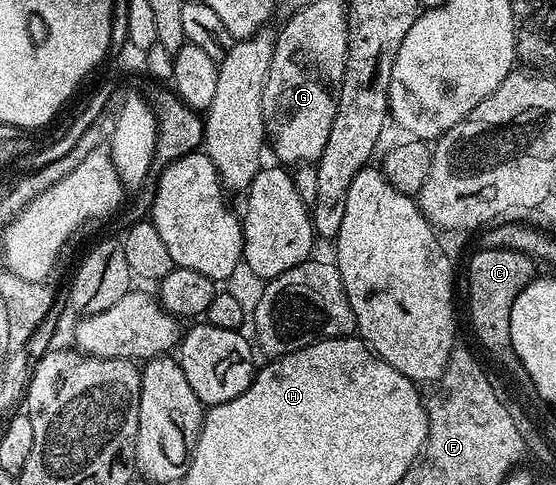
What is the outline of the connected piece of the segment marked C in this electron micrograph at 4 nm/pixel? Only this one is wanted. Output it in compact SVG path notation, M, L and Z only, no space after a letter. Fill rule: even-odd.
M482 247L471 252L474 259L473 272L471 273L471 289L473 290L474 324L482 341L486 342L493 354L507 364L510 377L518 379L520 384L528 378L516 351L512 347L510 334L510 320L512 319L512 303L520 291L529 281L535 280L536 261L527 254L516 250L506 250L501 247Z

